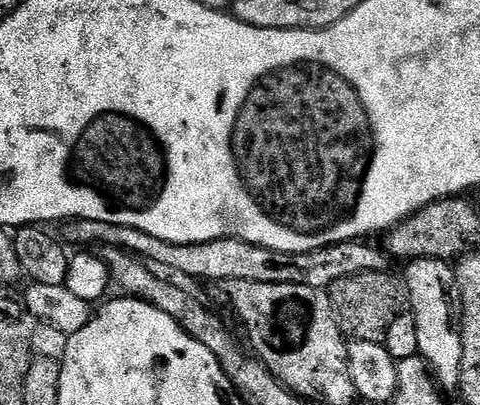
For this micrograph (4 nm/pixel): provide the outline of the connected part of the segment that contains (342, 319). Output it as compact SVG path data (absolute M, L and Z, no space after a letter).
M391 273L358 274L352 278L337 280L329 287L331 307L344 339L356 342L385 342L390 324L399 314L404 313L405 303L408 301L404 279Z

